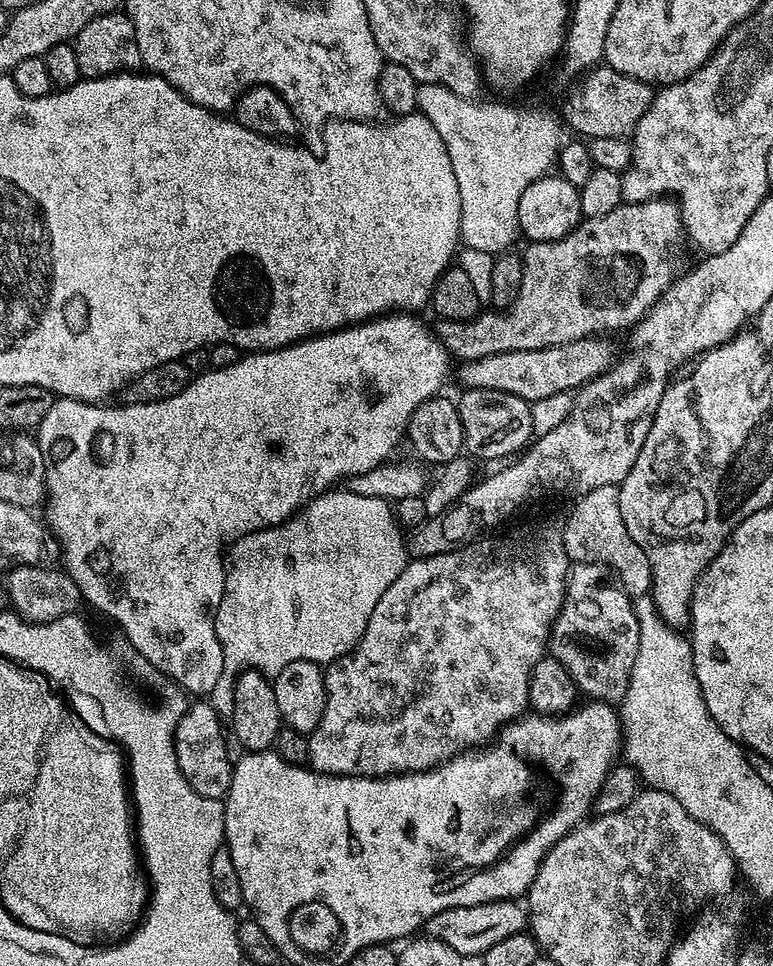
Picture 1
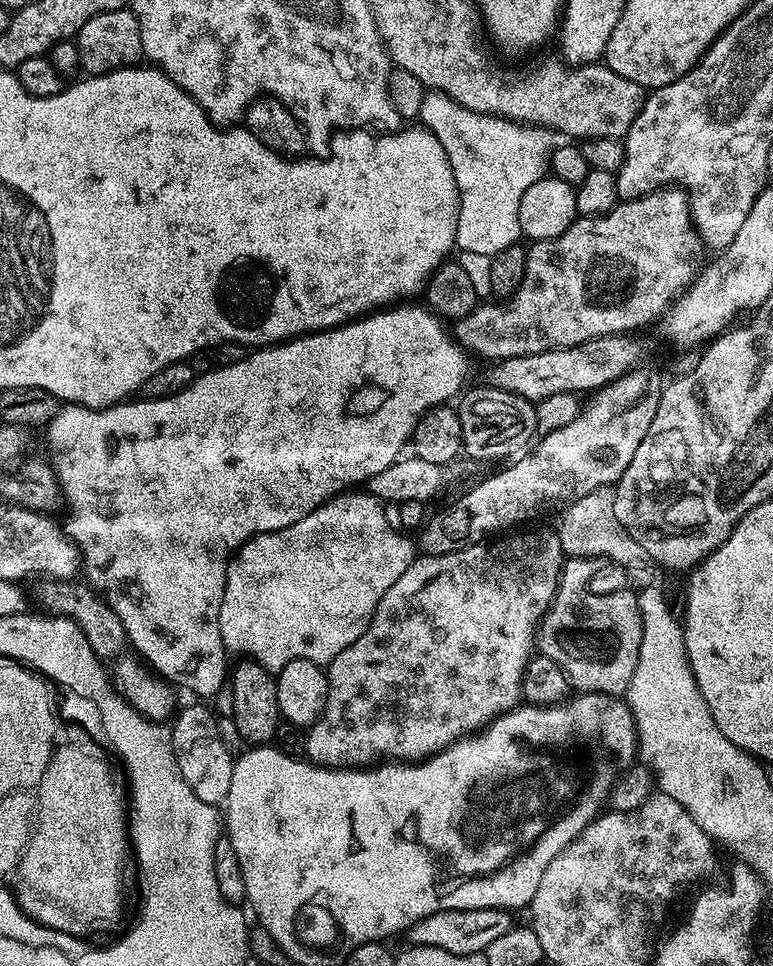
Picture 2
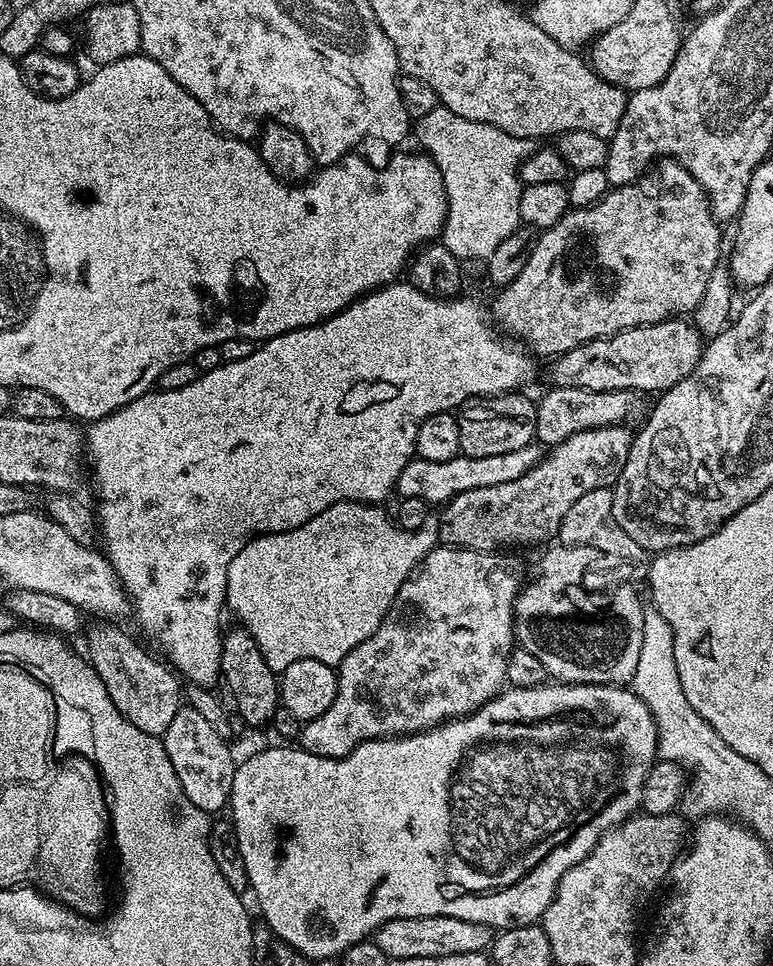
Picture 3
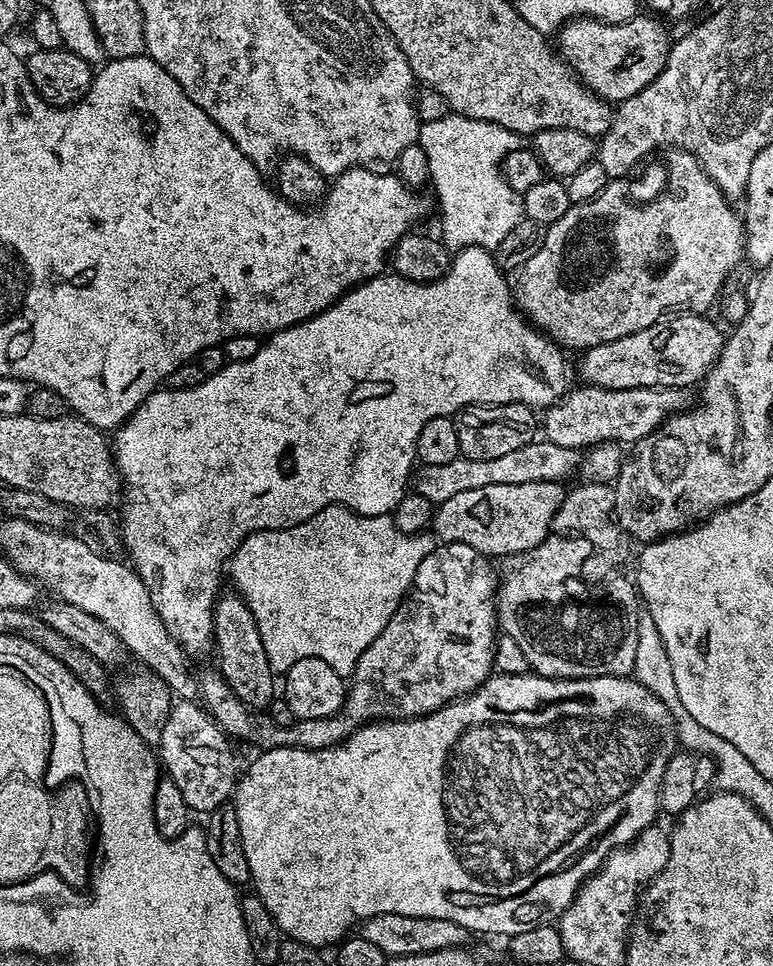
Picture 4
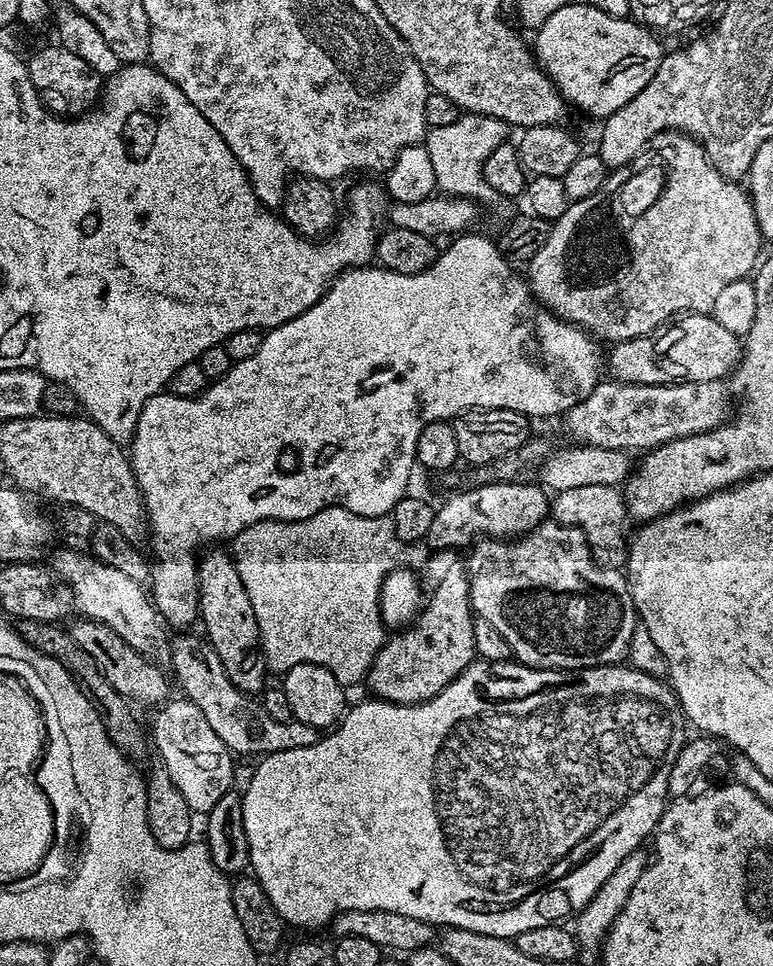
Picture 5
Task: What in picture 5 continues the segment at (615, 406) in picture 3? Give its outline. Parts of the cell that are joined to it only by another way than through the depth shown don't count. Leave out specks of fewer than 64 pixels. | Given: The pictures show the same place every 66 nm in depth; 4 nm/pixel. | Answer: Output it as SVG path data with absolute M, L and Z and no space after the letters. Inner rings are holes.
M611 378L596 384L578 406L564 413L562 423L564 428L573 436L577 445L590 447L606 447L625 450L647 450L657 448L678 438L686 438L694 434L702 434L714 430L729 419L728 396L730 388L724 380L710 382L682 382L681 384L622 384Z

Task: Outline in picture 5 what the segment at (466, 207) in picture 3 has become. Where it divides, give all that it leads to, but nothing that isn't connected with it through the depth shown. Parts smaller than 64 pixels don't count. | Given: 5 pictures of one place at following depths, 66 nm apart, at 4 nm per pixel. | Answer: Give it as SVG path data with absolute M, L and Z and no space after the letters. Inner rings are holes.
M463 113L455 122L438 126L425 133L424 145L433 163L437 189L451 197L472 199L478 204L497 201L498 195L486 182L484 166L486 158L507 141L509 125L500 119L476 113Z

